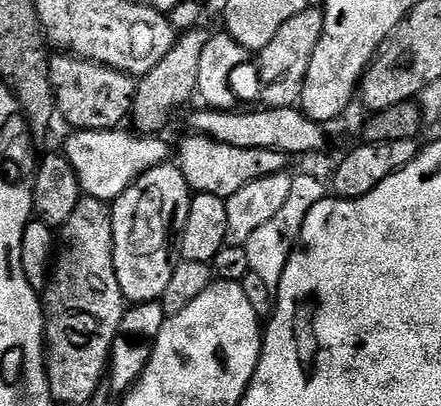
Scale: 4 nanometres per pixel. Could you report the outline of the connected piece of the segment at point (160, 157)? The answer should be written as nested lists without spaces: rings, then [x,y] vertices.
[[[118,128],[105,130],[74,130],[66,140],[64,155],[67,162],[76,170],[76,178],[80,182],[85,195],[113,202],[117,200],[128,186],[132,186],[148,170],[167,163],[172,156],[172,148],[157,135],[138,135],[133,131],[122,132]]]

